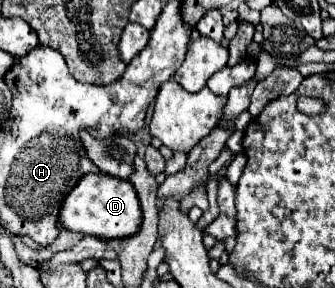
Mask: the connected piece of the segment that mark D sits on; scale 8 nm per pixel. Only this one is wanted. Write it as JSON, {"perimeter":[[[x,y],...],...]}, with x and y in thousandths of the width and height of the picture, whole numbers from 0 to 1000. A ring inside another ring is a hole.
{"perimeter":[[[304,601],[251,608],[251,622],[233,628],[185,705],[179,774],[191,795],[233,802],[245,816],[287,816],[299,830],[382,830],[406,816],[424,781],[424,726],[406,656],[388,628],[316,615]]]}

